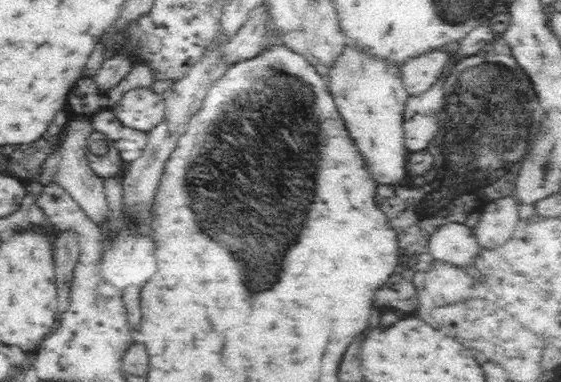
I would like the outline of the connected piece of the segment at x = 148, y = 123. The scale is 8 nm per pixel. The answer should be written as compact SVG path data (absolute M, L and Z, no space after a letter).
M135 87L115 105L118 118L131 129L149 132L162 123L167 111L163 91L156 87Z

